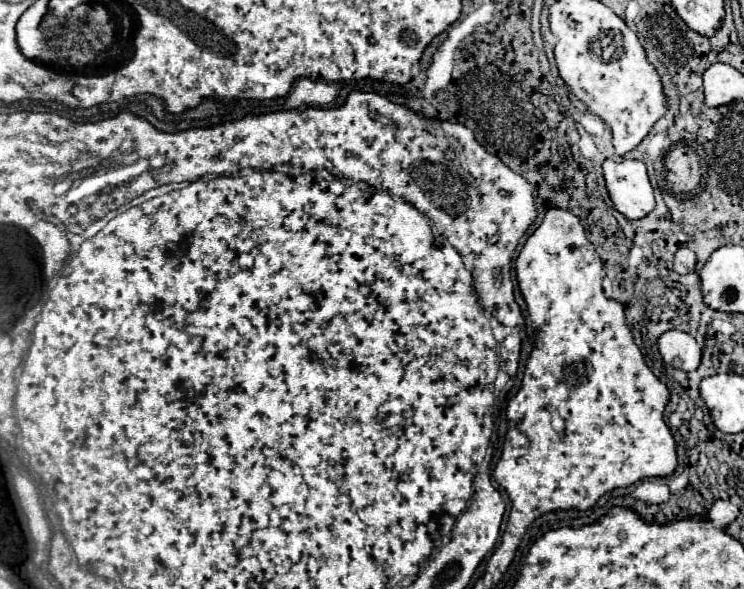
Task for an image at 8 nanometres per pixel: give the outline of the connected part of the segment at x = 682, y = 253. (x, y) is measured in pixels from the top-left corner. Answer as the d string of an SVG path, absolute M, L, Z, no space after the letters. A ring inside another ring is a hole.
M679 249L675 253L675 261L673 261L673 269L681 275L685 273L693 273L695 271L695 263L697 263L697 257L691 249Z

